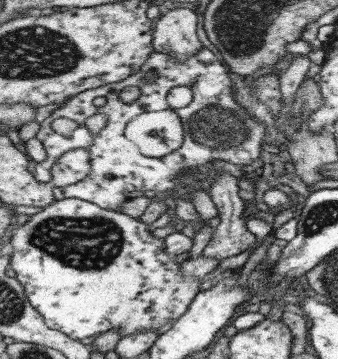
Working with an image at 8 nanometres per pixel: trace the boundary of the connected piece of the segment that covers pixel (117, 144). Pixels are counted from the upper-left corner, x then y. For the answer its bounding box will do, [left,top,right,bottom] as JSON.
[32,47,264,211]

